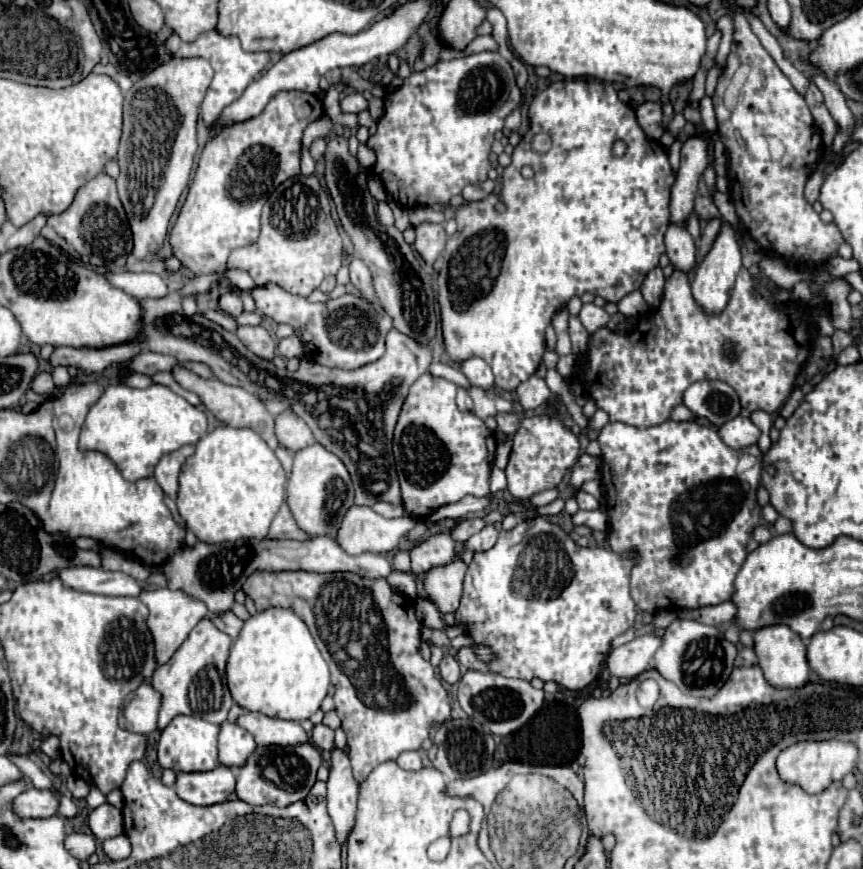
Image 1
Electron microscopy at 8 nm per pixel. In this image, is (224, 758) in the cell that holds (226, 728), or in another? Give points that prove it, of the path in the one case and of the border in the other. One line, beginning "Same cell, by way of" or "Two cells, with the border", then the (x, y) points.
Same cell, by way of (232, 743)

